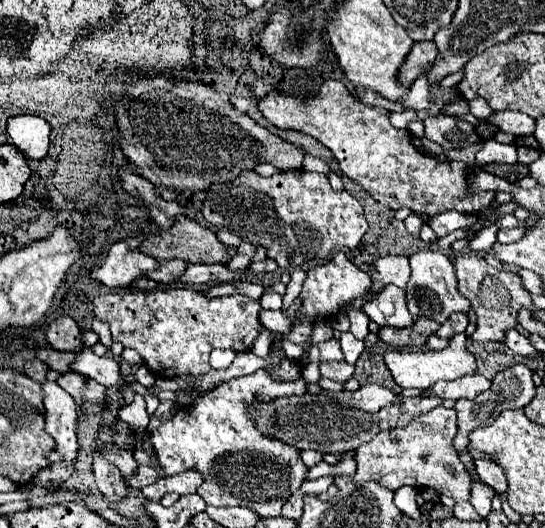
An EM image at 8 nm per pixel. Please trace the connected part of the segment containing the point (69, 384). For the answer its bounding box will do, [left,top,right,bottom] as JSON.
[57,373,107,405]

